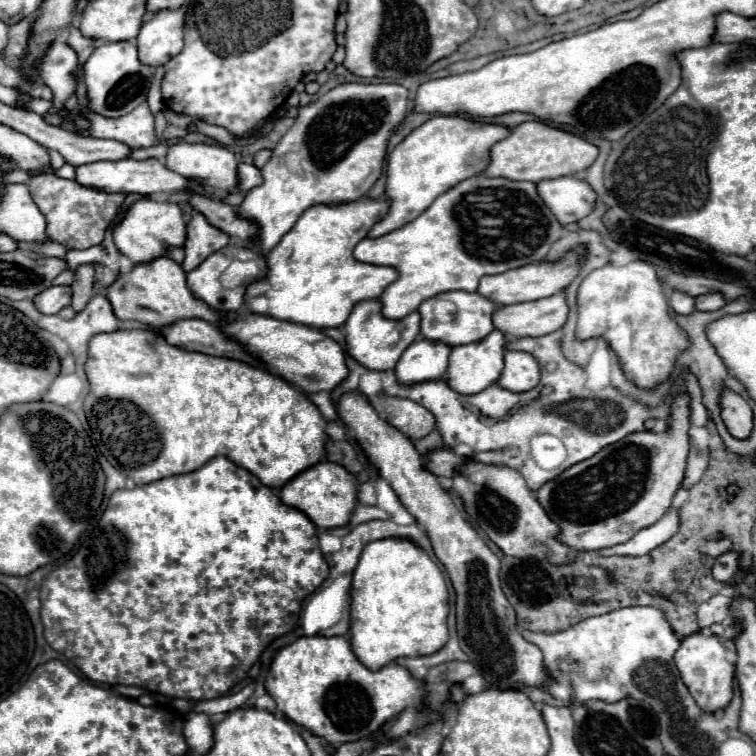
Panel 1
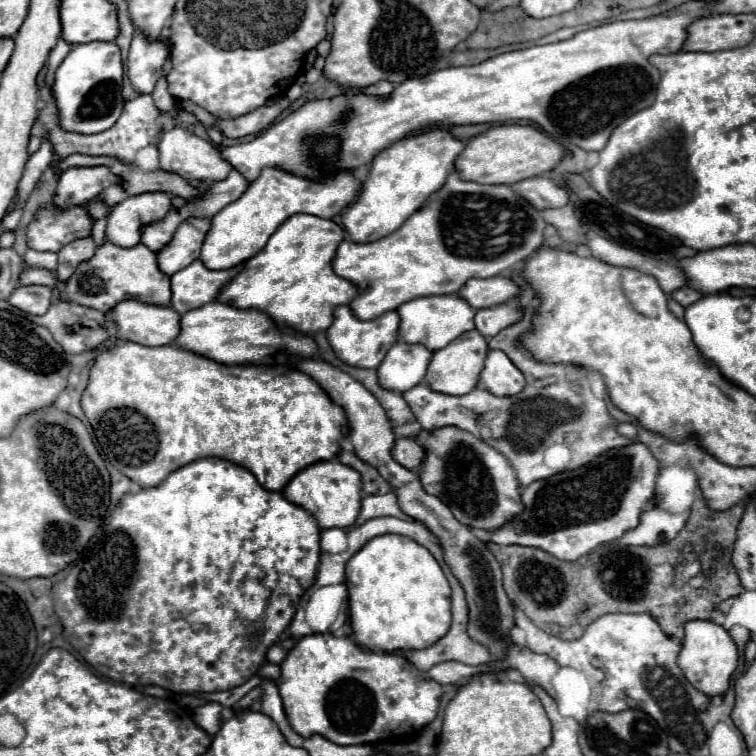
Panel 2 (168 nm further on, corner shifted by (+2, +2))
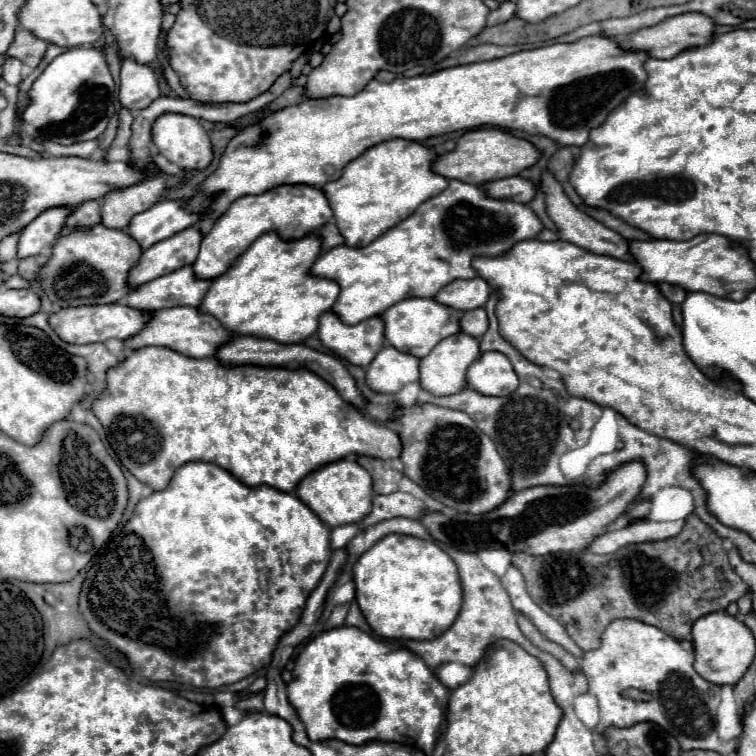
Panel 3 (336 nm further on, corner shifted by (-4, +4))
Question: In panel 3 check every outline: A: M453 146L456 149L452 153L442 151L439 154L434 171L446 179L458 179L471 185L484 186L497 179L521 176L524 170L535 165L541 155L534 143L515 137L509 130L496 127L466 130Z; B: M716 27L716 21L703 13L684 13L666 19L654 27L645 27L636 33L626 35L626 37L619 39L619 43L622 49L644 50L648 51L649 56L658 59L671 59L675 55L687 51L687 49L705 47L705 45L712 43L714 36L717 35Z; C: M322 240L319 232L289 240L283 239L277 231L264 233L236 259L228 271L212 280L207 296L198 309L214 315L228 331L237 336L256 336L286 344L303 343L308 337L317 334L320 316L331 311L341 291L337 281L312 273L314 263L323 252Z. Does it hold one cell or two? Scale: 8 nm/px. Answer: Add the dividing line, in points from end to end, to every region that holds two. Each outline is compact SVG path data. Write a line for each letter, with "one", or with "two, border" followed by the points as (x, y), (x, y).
A: one
B: one
C: one

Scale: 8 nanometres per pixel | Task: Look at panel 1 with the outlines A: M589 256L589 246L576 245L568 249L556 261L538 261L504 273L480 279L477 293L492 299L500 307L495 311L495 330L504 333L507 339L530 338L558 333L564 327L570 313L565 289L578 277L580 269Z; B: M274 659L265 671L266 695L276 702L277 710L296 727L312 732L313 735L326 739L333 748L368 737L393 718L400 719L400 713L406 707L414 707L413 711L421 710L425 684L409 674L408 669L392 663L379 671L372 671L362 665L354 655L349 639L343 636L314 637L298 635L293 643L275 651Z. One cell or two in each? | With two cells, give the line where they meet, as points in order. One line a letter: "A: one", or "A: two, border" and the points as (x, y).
A: two, border (564, 290), (562, 289), (544, 298), (505, 304), (500, 307)
B: one

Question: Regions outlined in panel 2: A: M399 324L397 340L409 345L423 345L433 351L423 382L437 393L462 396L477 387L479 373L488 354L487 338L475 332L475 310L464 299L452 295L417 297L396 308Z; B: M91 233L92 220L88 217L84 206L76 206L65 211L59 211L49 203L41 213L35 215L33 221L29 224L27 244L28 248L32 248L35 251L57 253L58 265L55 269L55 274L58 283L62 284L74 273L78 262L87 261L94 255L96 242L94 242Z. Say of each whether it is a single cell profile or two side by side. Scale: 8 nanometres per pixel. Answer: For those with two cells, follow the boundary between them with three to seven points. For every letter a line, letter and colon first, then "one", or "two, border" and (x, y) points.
A: two, border (474, 330), (462, 332), (444, 346), (433, 351)
B: two, border (90, 234), (75, 237), (64, 244), (57, 252)

